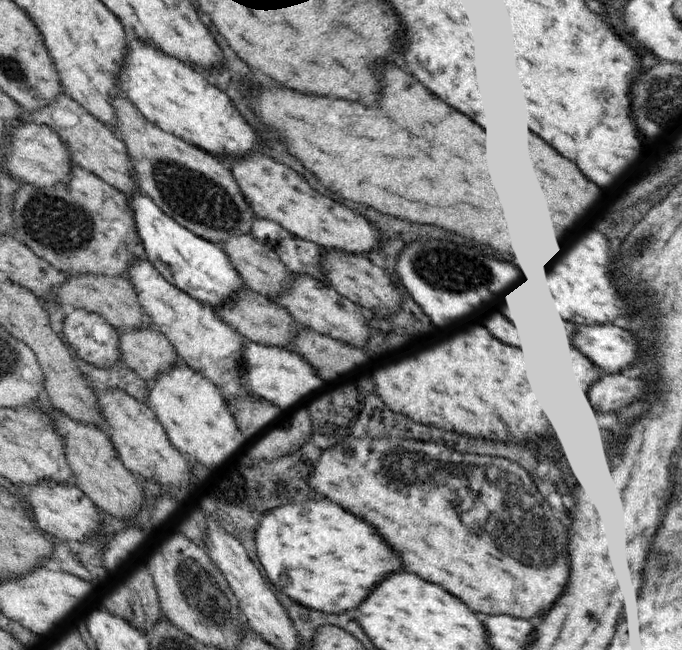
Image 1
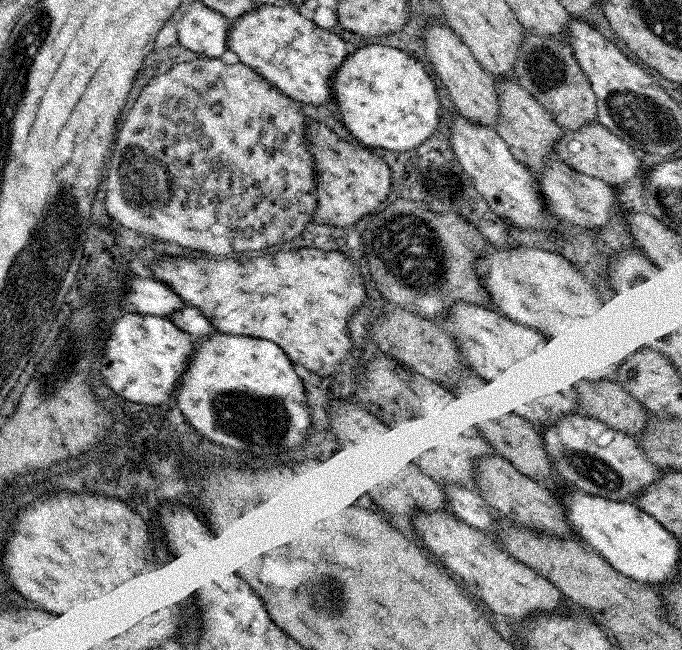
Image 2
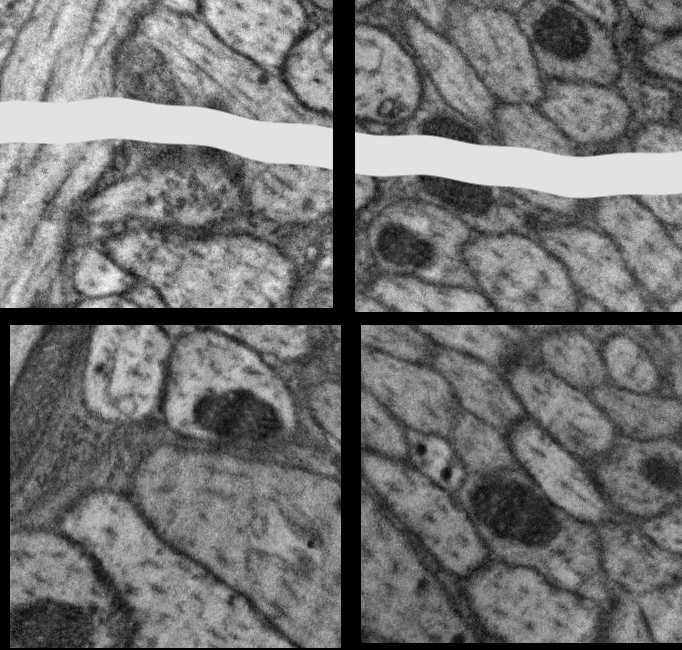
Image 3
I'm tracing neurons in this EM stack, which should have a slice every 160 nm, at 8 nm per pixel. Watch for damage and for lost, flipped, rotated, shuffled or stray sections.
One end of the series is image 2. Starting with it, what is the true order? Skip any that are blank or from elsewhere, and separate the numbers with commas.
2, 3, 1

